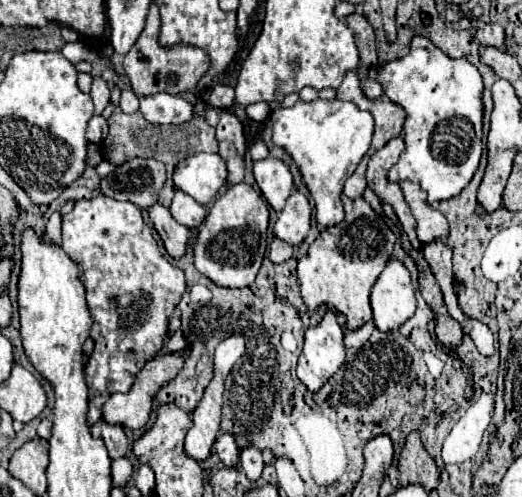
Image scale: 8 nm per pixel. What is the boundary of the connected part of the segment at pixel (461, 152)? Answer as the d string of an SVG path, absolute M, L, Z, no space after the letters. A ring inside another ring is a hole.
M413 37L411 51L407 57L385 63L383 67L373 67L373 71L369 71L369 77L377 79L385 91L385 97L401 105L407 113L405 127L403 127L405 151L401 153L399 161L391 167L387 179L417 183L427 193L429 205L433 205L435 201L445 201L459 195L469 185L481 159L483 83L477 67L473 67L467 59L449 59L439 47L433 47L433 43L429 43L429 39L425 37Z

